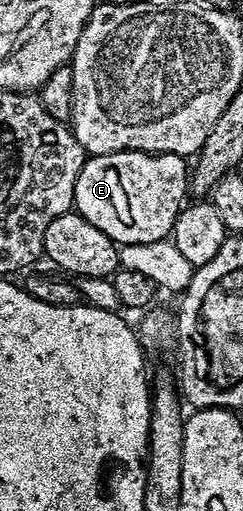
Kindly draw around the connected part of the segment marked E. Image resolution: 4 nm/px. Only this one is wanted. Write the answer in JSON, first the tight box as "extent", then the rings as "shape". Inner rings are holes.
{"extent":[74,150,189,246],"shape":[[[122,150],[121,152],[113,152],[112,154],[92,154],[84,161],[81,172],[77,176],[77,184],[75,185],[75,205],[74,209],[85,220],[89,220],[89,224],[93,224],[93,228],[101,228],[101,232],[105,232],[105,236],[112,238],[119,246],[128,246],[129,244],[153,244],[154,242],[162,242],[174,231],[175,221],[179,215],[179,211],[185,205],[185,199],[189,194],[189,162],[182,154],[146,154],[140,150]]]}

